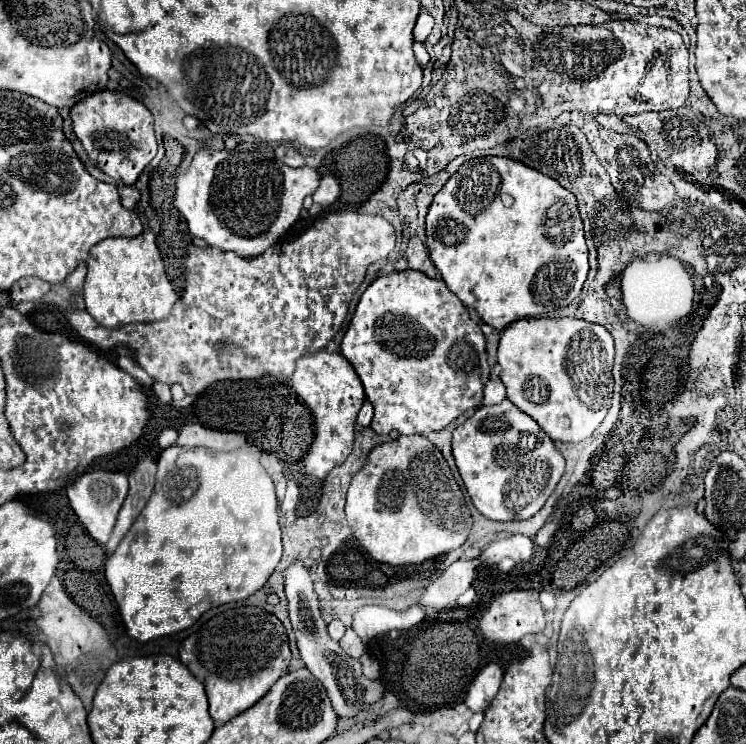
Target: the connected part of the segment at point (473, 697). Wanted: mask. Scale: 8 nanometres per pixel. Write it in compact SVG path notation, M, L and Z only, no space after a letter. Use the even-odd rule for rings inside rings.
M498 664L484 666L478 676L472 680L468 694L466 694L466 706L472 712L484 712L488 704L494 700L498 688L502 682L502 668Z

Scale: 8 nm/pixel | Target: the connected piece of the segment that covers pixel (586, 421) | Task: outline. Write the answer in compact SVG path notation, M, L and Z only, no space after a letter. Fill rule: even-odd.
M576 318L518 320L510 324L500 338L498 364L502 366L500 380L508 390L508 400L532 416L554 442L586 440L610 408L608 394L612 394L610 370L614 364L614 340L600 324ZM558 364L568 370L580 368L578 376L572 376L572 370L564 374L568 376L568 388L558 384ZM586 374L592 374L592 380L586 380Z

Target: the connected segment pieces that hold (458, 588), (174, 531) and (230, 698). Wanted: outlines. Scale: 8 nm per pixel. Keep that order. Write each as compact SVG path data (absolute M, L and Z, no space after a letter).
M458 560L450 564L438 580L434 580L422 594L420 604L434 608L434 610L444 610L456 606L456 600L466 588L470 588L472 582L466 582L466 574L474 574L474 564L472 560Z
M174 446L162 452L160 462L158 462L158 472L156 472L154 494L148 500L142 514L132 524L132 528L128 530L128 534L122 538L114 554L106 560L104 570L106 570L106 580L110 584L110 590L114 594L114 600L120 608L120 616L122 616L126 634L138 642L148 642L152 638L170 636L170 634L190 628L204 612L208 612L214 606L246 600L248 596L252 596L256 590L260 590L266 584L268 576L274 572L276 564L280 562L280 556L282 556L282 540L280 540L280 524L278 524L278 500L276 500L272 478L266 474L266 470L260 464L260 450L256 446L244 446L232 452L214 452L208 448Z
M238 606L210 618L180 644L182 664L202 680L216 726L254 706L288 672L290 648L282 622L256 606Z

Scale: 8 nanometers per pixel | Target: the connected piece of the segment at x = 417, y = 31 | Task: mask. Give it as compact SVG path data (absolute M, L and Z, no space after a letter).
M422 12L420 18L418 18L418 22L416 22L416 26L414 26L414 40L424 42L424 40L430 36L432 28L434 28L434 18L432 18L432 14Z

